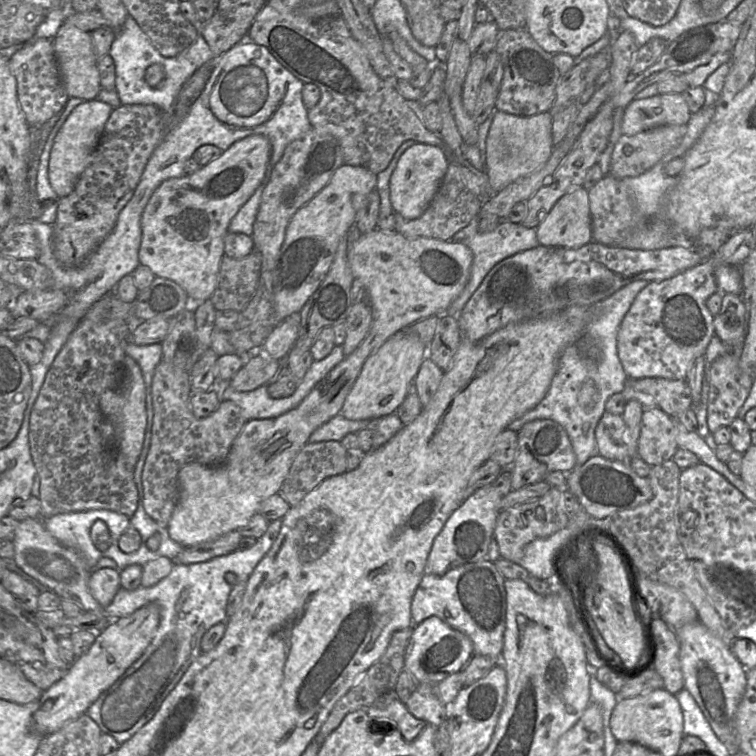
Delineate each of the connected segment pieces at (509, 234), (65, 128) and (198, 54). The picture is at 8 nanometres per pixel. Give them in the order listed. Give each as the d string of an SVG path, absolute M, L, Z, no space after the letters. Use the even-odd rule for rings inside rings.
M506 219L502 221L492 232L477 232L470 240L466 240L465 238L463 240L464 244L473 253L473 262L470 269L469 279L460 295L451 302L446 310L446 313L451 316L458 316L468 300L478 289L486 275L497 263L520 252L540 246L536 236L536 229L537 228L526 228L521 224L512 223Z
M98 99L78 105L67 117L57 133L50 151L48 177L52 189L59 198L68 196L89 163L89 157L97 147L113 107Z
M128 15L122 29L116 33L109 56L113 58L116 68L115 90L121 105L154 105L169 114L176 105L183 84L213 58L213 53L207 41L199 34L194 43L178 56L164 57L153 46L135 19ZM153 64L162 65L165 73L162 83L158 86L150 86L145 80L145 72Z

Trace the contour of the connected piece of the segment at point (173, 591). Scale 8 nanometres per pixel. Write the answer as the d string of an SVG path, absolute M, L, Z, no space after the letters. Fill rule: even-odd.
M282 518L271 521L265 534L245 550L235 550L205 562L176 562L170 574L152 587L140 586L131 591L120 587L113 601L105 607L111 620L156 603L160 607L160 623L143 654L85 711L103 733L113 736L121 745L153 718L190 665L202 654L203 635L212 626L227 621L227 602L233 586L226 581L225 574L234 572L240 581L247 581L272 547L281 527Z

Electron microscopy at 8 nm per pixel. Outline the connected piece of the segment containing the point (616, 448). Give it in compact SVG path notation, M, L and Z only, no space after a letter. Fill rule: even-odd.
M606 411L595 430L597 454L612 461L628 461L626 433L623 416Z

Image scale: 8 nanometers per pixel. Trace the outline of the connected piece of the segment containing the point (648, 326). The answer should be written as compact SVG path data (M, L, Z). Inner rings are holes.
M751 228L737 230L727 242L704 263L688 269L673 278L650 282L636 297L631 309L625 316L617 337L619 358L629 380L642 378L666 378L686 380L695 361L705 355L706 349L715 335L714 316L707 307L707 300L718 292L714 271L721 265L739 266L749 256L753 246Z

